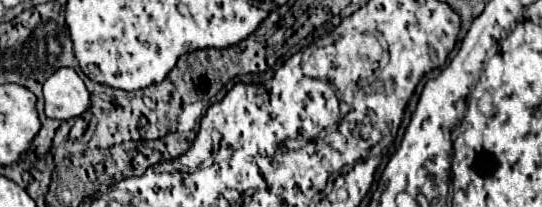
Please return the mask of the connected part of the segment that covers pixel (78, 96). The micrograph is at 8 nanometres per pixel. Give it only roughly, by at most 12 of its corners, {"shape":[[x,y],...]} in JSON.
{"shape":[[57,70],[43,84],[45,114],[71,120],[91,108],[85,82]]}

